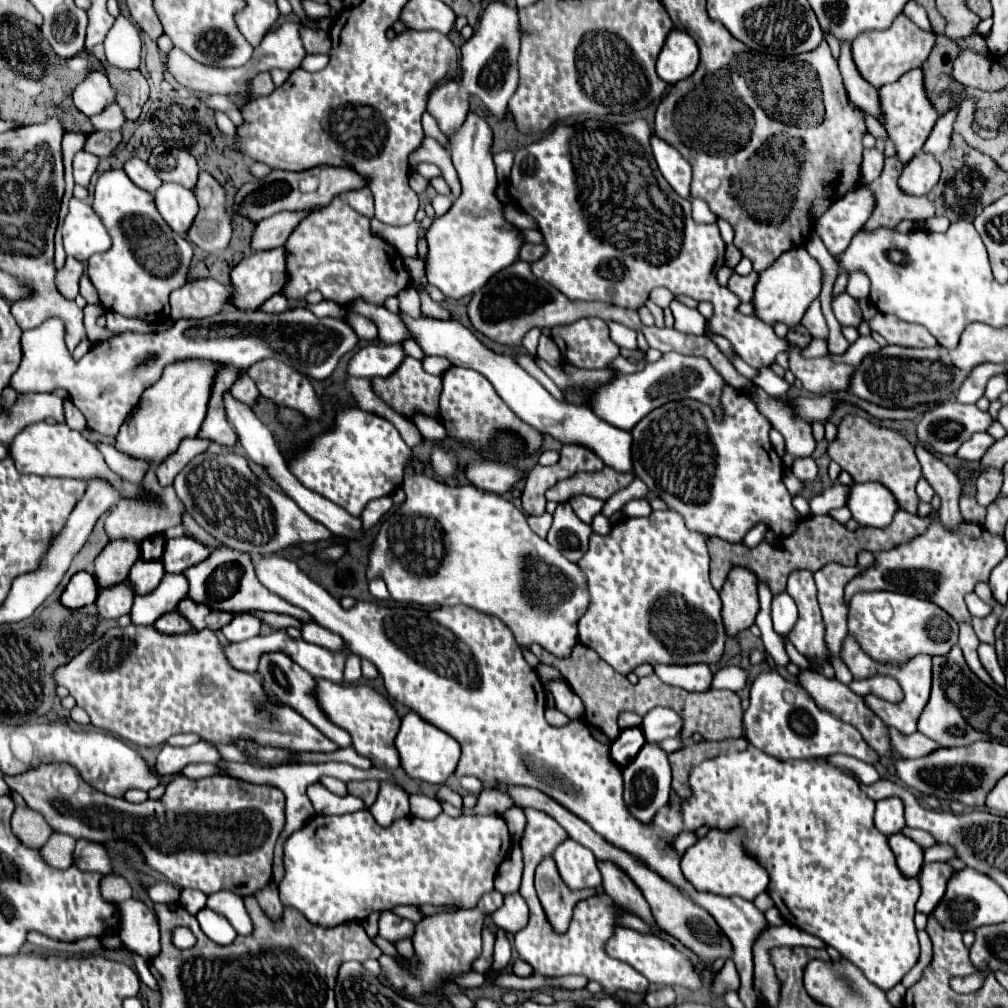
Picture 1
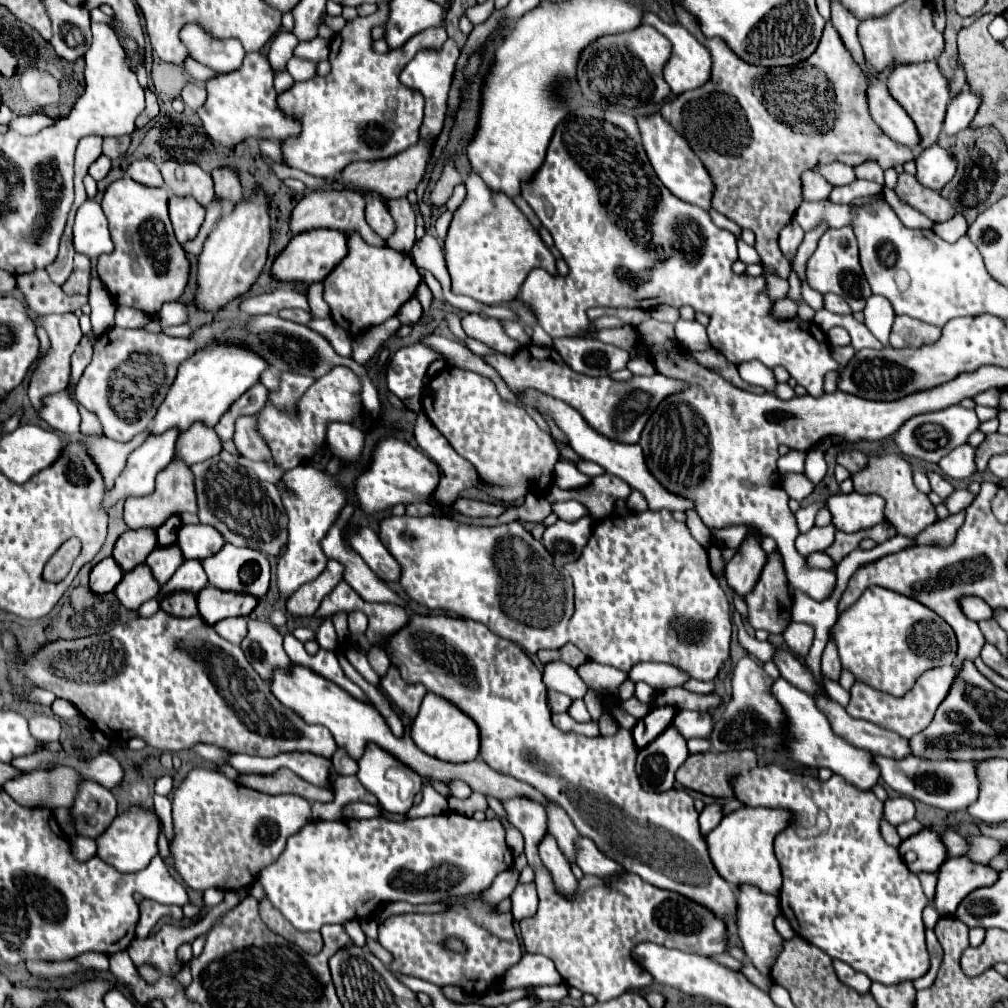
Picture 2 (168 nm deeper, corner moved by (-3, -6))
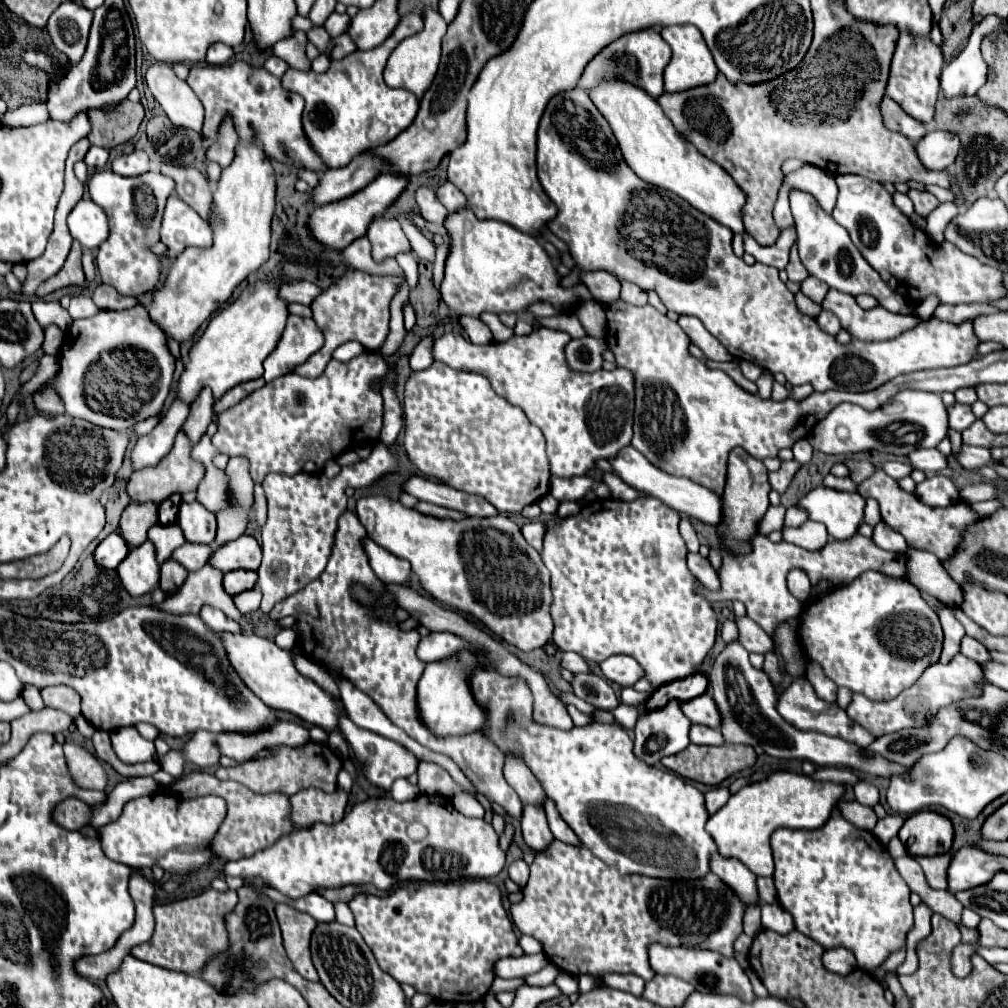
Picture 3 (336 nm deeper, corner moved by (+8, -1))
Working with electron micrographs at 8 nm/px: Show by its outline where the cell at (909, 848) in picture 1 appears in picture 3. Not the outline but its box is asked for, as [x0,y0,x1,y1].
[899,811,955,855]

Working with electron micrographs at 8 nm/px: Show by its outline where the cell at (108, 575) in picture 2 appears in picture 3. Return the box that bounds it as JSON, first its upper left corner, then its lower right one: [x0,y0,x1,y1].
[95,531,129,569]

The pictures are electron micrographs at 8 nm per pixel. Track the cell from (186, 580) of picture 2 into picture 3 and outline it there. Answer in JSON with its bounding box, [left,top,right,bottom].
[173,543,211,571]

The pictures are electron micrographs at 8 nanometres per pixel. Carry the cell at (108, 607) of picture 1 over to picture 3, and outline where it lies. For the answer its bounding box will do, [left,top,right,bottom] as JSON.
[117,541,161,595]

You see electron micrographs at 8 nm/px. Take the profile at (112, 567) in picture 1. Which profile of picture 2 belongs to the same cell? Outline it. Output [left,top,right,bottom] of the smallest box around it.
[112,528,156,572]

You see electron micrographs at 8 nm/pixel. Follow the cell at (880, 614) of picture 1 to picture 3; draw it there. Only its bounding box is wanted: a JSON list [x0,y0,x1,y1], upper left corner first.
[797,571,943,701]

